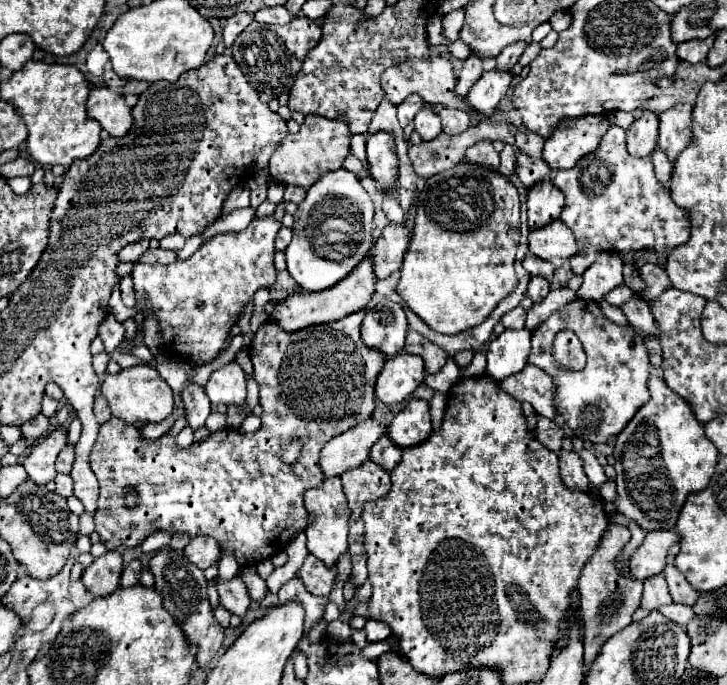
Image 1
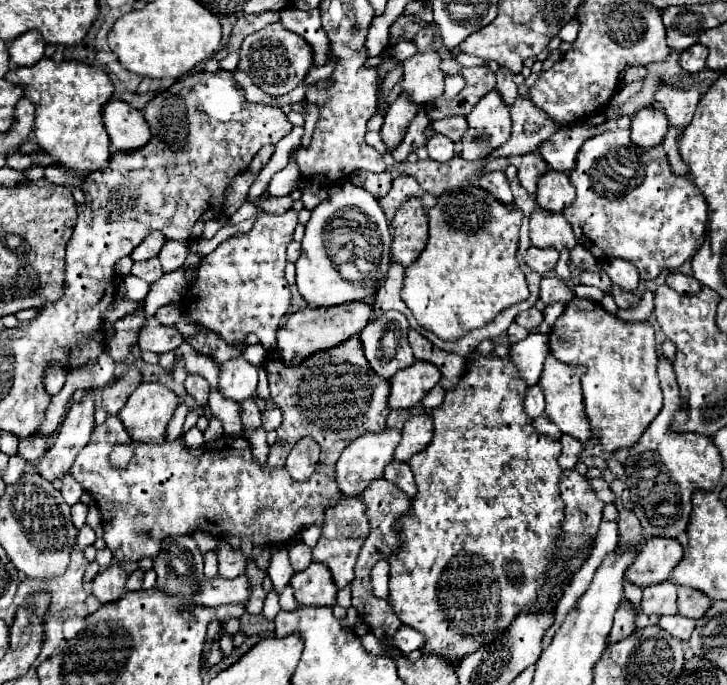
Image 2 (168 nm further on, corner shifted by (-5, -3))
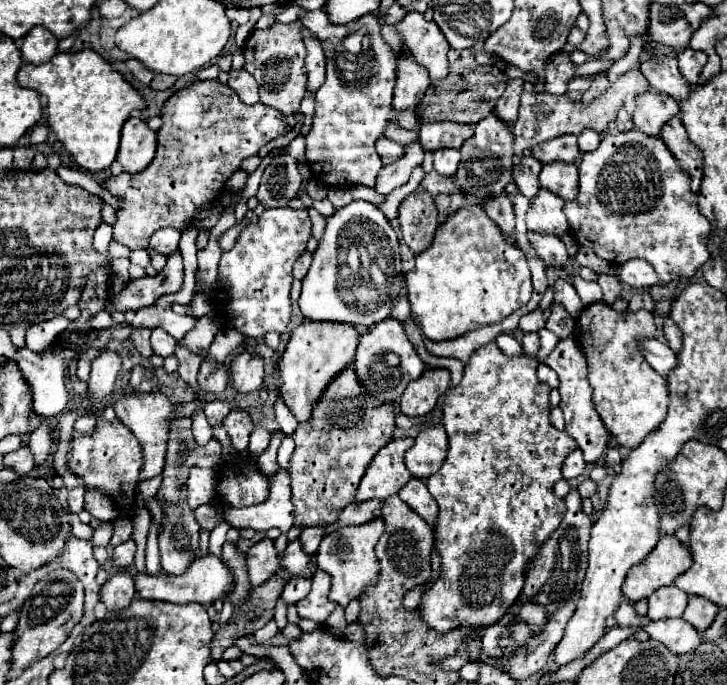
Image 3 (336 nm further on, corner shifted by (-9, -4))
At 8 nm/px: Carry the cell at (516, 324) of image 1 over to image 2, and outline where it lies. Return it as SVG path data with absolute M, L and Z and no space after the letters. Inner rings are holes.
M531 308L531 310L521 312L521 314L517 314L517 316L515 316L515 322L517 322L519 326L523 326L523 328L531 330L531 332L539 326L539 322L541 322L541 320L543 320L543 312L539 312L537 308Z

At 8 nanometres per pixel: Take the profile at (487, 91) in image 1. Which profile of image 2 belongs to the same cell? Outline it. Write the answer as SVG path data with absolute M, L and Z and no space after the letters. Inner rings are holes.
M495 90L481 98L475 110L467 116L467 132L457 150L463 160L481 160L495 148L503 146L511 136L509 108L503 106Z

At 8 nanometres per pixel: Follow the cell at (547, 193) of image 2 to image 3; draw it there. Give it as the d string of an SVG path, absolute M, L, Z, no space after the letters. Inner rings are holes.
M547 163L539 173L539 183L561 199L575 199L579 193L579 173L573 163Z

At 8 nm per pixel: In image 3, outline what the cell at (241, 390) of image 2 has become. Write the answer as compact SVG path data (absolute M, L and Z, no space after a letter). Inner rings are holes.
M241 351L231 363L231 385L237 393L245 395L263 387L265 371L263 359L253 351Z

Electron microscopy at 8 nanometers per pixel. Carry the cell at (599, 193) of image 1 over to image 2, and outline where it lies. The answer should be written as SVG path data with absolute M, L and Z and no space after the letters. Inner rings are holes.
M605 130L583 144L575 170L571 170L569 178L577 188L577 198L563 210L563 216L571 224L577 242L595 258L627 258L637 264L643 280L651 280L657 278L661 270L679 268L703 246L707 228L705 198L689 176L673 174L663 146L641 150L631 142L629 130Z

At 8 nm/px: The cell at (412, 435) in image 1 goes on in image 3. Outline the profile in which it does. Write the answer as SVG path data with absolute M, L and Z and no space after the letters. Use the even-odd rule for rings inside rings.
M433 425L423 429L413 447L405 455L405 465L413 477L427 479L427 475L435 473L447 455L447 433L443 425Z

